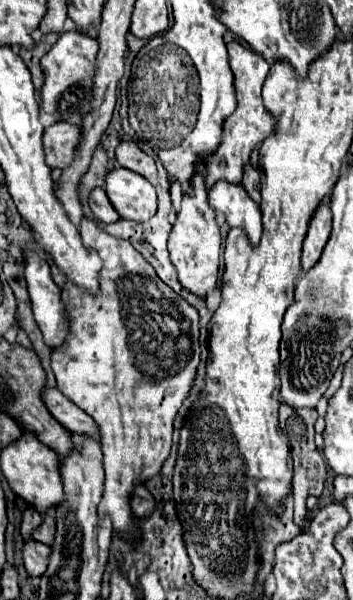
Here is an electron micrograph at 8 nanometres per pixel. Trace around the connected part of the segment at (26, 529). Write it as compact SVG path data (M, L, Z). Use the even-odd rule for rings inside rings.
M28 506L28 508L24 510L24 514L22 514L22 524L20 524L22 536L24 536L24 538L30 538L30 536L32 536L32 530L38 528L40 522L42 522L42 514L40 514L36 508Z

